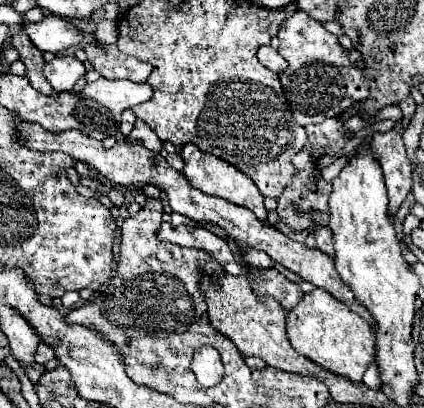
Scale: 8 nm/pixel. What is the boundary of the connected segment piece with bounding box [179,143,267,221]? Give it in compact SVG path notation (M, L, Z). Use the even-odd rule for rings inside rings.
M193 143L185 145L185 147L181 149L179 157L185 161L183 175L189 179L189 183L191 183L195 189L199 189L199 191L203 191L203 193L207 193L207 195L215 195L215 197L227 199L227 201L231 201L231 203L235 203L235 205L247 207L247 209L251 209L251 211L255 213L255 217L257 217L259 221L265 221L265 219L267 219L267 209L265 209L265 205L263 205L263 195L259 193L259 189L255 187L255 183L253 183L247 175L243 175L237 167L233 167L233 165L229 165L229 163L225 163L225 161L213 157L213 155L207 155L207 153L199 151Z

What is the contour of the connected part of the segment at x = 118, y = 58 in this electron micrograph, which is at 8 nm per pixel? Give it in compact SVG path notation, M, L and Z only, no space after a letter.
M101 41L85 45L85 53L93 69L99 71L105 79L129 79L135 83L145 83L153 69L145 61L131 59L131 55L117 51L117 45L107 45Z

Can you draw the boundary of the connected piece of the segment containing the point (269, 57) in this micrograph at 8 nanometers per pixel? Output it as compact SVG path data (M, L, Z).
M265 45L265 47L259 47L257 51L257 59L261 61L261 65L265 65L267 69L275 71L275 73L283 73L287 69L287 61L277 53L277 49Z

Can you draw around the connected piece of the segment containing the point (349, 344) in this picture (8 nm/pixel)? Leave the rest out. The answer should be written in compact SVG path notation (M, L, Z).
M323 289L305 295L303 301L287 313L287 337L299 355L351 381L361 381L375 357L375 333L371 325Z

